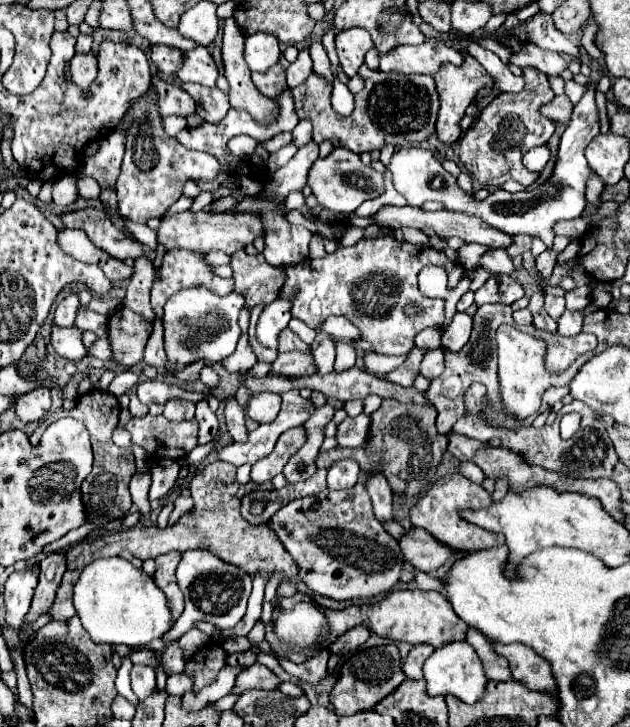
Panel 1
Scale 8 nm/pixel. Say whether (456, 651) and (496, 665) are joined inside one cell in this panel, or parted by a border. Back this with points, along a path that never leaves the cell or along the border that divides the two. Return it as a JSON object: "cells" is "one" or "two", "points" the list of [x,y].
{"cells":"two","points":[[465,641],[475,649],[476,655],[483,665],[484,675],[487,676],[488,680]]}

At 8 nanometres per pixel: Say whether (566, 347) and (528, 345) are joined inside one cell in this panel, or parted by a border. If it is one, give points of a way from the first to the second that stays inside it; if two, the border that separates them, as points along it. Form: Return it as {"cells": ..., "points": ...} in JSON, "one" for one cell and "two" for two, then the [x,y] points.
{"cells":"two","points":[[520,328],[523,332],[546,341],[546,368],[550,372],[563,373],[578,357],[589,352],[595,352]]}

